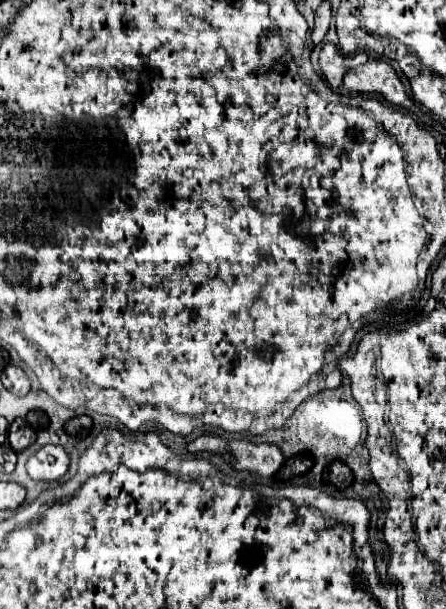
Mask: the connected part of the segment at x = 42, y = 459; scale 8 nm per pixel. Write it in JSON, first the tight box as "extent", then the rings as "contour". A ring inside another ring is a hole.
{"extent":[26,444,70,480],"contour":[[[46,444],[26,462],[26,470],[34,480],[58,480],[68,472],[70,458],[62,446]]]}

